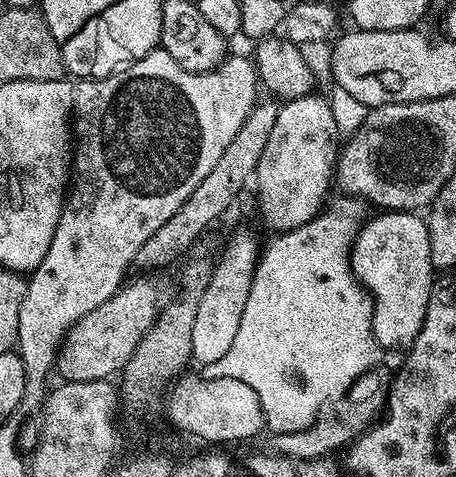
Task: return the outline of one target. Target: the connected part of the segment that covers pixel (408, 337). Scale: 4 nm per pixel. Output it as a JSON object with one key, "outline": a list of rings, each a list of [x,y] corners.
{"outline":[[[381,211],[352,241],[352,272],[372,298],[372,333],[383,349],[407,349],[422,330],[434,291],[428,225],[416,212]]]}

